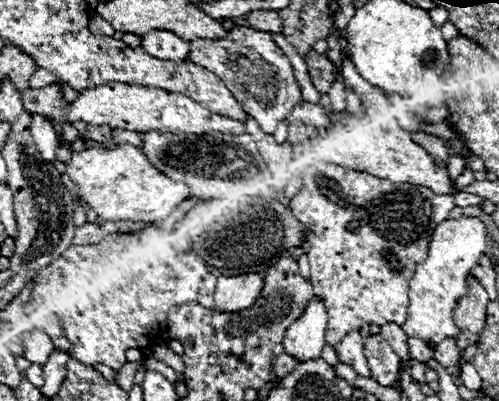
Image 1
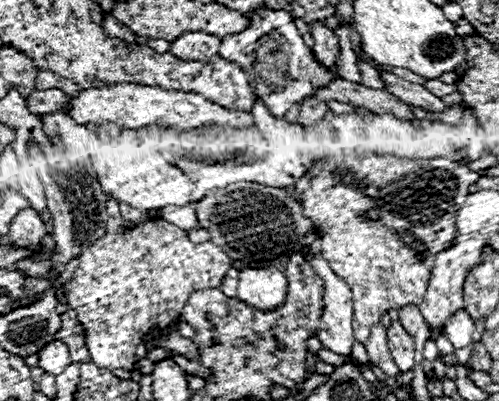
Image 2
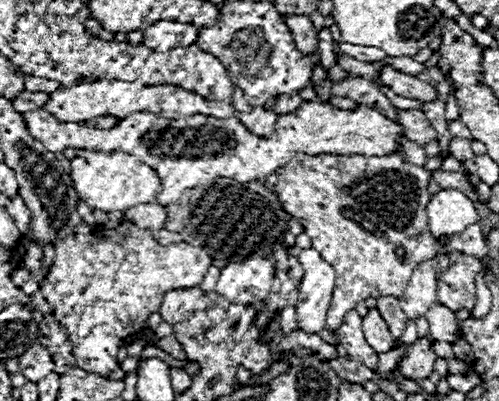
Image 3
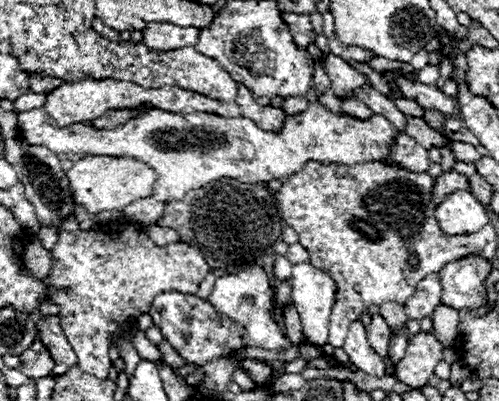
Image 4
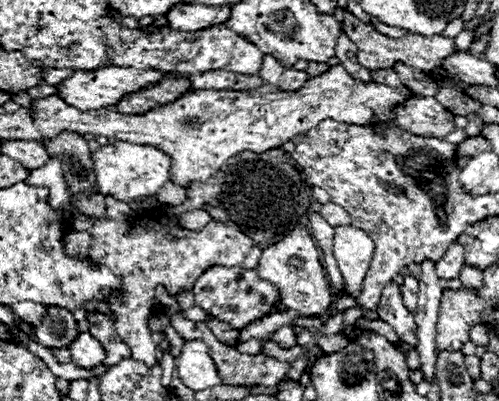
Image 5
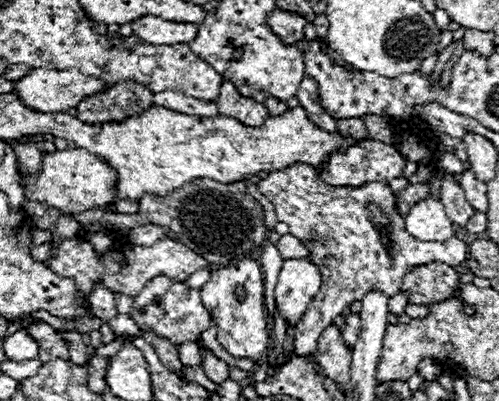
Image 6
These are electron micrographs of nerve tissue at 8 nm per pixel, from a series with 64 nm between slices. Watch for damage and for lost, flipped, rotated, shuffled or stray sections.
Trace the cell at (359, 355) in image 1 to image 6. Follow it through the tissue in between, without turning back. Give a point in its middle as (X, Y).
(331, 355)

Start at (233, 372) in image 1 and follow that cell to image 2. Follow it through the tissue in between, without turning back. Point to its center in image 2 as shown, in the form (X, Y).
(247, 350)

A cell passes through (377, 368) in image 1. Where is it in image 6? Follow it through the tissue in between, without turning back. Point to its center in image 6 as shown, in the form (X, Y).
(351, 331)

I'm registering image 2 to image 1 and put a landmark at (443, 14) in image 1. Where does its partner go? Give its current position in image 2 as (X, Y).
(453, 9)

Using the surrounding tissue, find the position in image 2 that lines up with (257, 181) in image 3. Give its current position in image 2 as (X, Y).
(283, 190)

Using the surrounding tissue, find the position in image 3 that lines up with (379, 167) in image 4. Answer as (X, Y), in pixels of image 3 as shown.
(369, 162)

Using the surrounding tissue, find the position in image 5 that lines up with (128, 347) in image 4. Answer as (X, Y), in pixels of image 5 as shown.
(175, 330)

